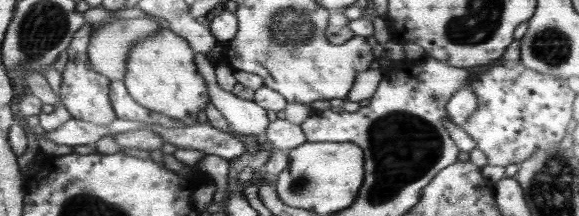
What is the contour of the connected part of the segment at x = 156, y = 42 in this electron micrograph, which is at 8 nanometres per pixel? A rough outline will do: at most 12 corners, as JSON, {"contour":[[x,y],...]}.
{"contour":[[166,26],[128,52],[134,101],[186,126],[210,103],[194,50]]}

